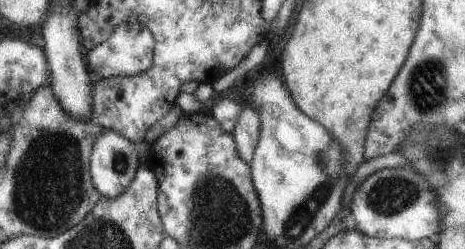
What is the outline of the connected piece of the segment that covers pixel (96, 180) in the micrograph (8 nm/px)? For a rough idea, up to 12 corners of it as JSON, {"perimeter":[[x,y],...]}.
{"perimeter":[[104,128],[92,147],[92,184],[118,198],[139,164],[136,144]]}

